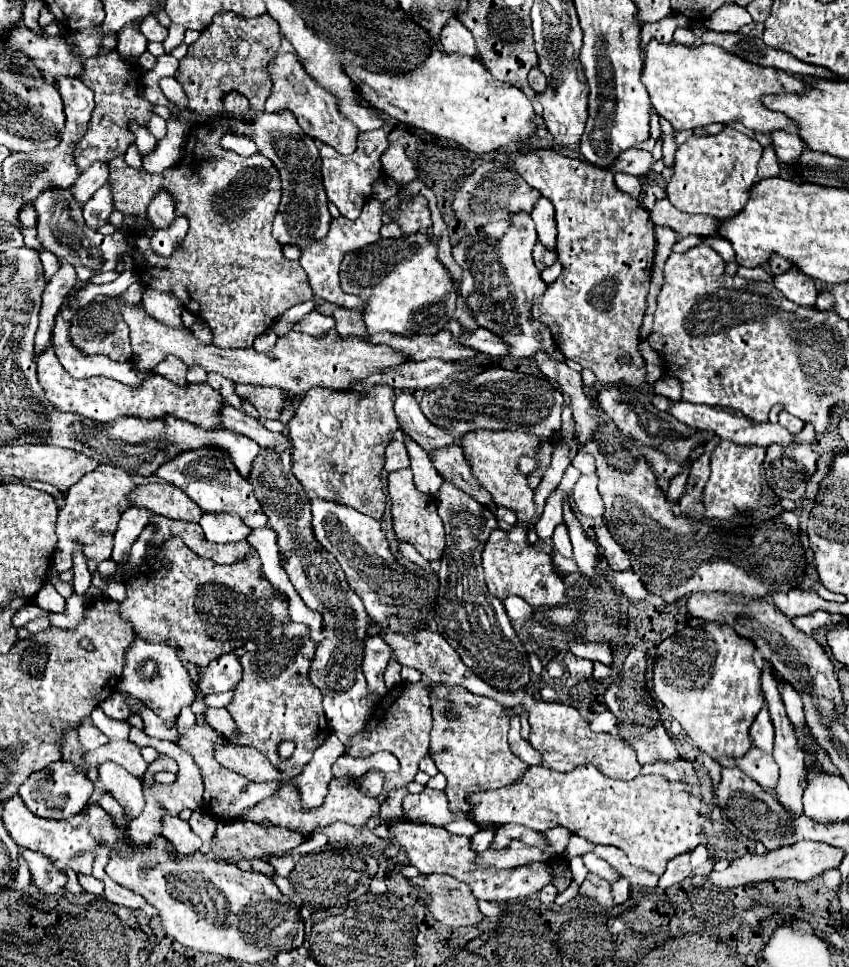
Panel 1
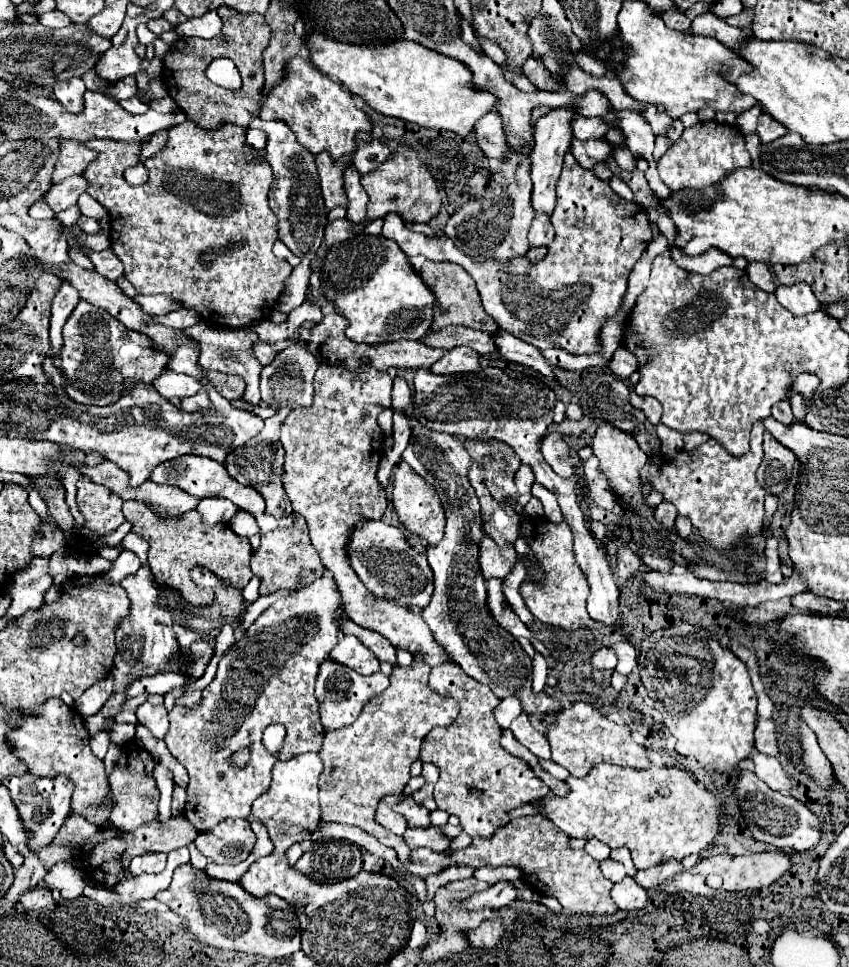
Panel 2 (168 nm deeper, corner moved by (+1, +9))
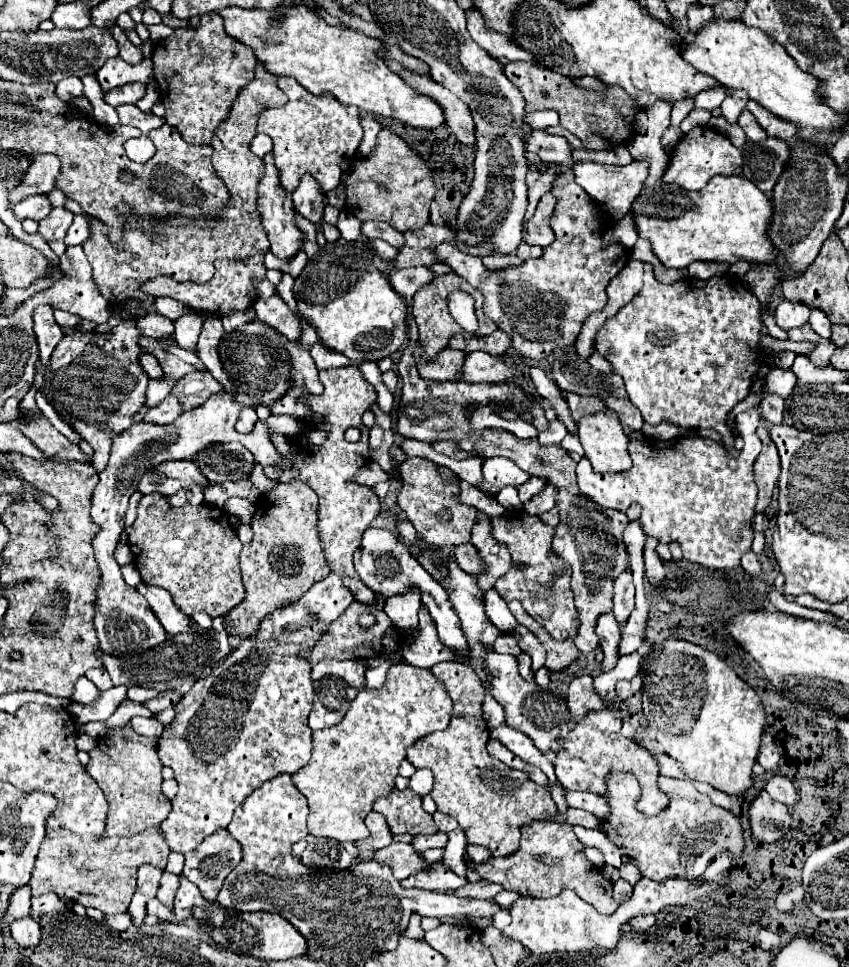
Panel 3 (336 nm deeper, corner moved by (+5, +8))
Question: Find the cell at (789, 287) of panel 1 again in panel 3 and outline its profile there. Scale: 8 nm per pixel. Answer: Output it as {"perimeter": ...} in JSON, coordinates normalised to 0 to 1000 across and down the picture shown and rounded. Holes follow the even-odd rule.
{"perimeter":[[[922,310],[913,319],[910,327],[913,327],[913,333],[918,339],[934,341],[934,339],[941,339],[953,333],[953,319],[948,319],[948,314],[932,314],[929,310]]]}

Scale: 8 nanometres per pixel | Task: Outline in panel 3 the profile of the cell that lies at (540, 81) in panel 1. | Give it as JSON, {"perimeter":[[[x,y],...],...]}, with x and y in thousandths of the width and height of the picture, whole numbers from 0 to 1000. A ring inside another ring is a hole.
{"perimeter":[[[597,64],[592,70],[595,79],[611,91],[621,105],[621,116],[633,114],[656,114],[658,128],[677,139],[691,155],[720,155],[724,151],[741,149],[748,141],[748,120],[755,116],[755,110],[729,89],[713,87],[710,95],[684,91],[668,79],[649,74],[640,68],[625,64]]]}

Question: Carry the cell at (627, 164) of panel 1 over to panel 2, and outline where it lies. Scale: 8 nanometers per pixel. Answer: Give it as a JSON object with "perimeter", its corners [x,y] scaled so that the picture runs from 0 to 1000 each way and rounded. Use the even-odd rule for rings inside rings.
{"perimeter":[[[675,144],[673,158],[680,164],[680,169],[684,169],[684,173],[698,175],[703,169],[715,169],[715,164],[722,162],[722,150],[715,144],[703,146]]]}

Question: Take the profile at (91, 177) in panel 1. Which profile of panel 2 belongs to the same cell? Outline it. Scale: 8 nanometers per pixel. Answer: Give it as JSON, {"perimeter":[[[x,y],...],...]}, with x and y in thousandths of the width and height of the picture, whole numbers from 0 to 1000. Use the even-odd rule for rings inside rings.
{"perimeter":[[[86,181],[81,185],[62,191],[60,198],[51,206],[58,210],[58,214],[65,220],[69,220],[84,212],[91,212],[93,202],[100,200],[102,193],[105,193],[105,187],[100,185],[100,181]]]}

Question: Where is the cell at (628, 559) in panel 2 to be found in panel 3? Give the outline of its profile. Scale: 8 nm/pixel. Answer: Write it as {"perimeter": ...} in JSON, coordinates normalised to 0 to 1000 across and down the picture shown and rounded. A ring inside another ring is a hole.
{"perimeter":[[[734,592],[724,600],[724,616],[722,616],[722,635],[734,649],[743,631],[746,631],[746,616],[748,616],[748,606],[743,602],[743,592]]]}

